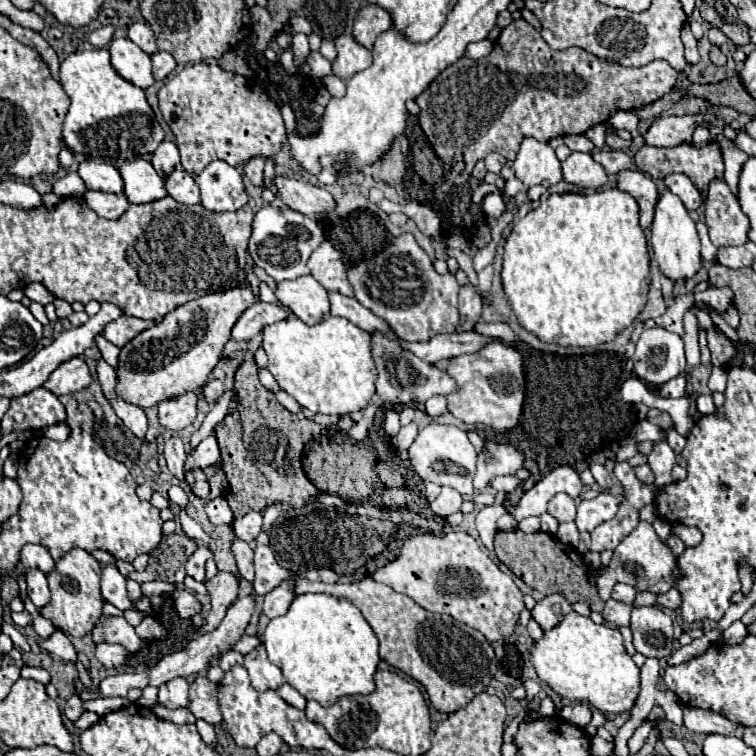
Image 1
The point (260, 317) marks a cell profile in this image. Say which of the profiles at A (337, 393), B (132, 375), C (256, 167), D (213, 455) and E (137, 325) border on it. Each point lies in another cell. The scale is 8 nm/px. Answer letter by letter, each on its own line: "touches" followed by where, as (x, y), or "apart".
A: touches (267, 325)
B: touches (238, 318)
C: apart
D: apart
E: apart

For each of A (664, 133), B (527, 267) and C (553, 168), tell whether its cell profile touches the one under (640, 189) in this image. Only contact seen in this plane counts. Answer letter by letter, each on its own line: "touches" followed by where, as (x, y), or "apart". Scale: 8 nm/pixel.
A: apart
B: touches (636, 201)
C: apart

